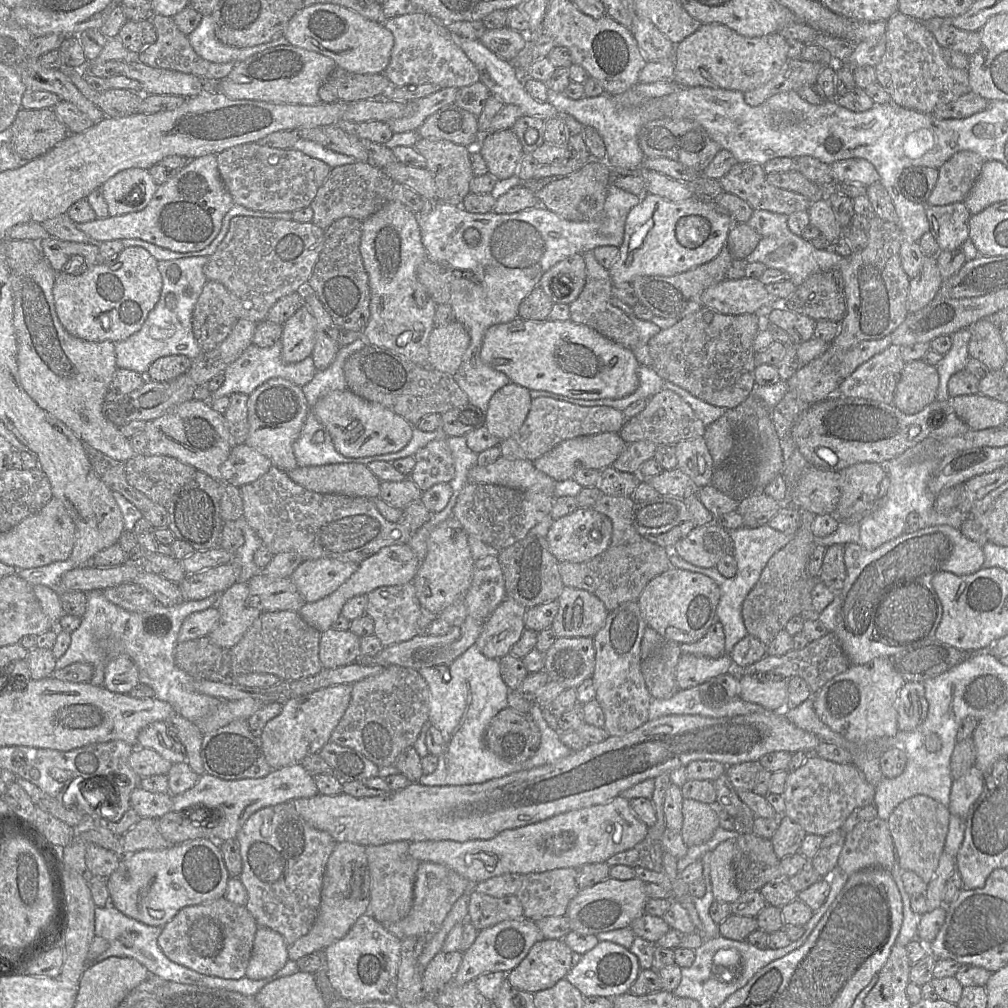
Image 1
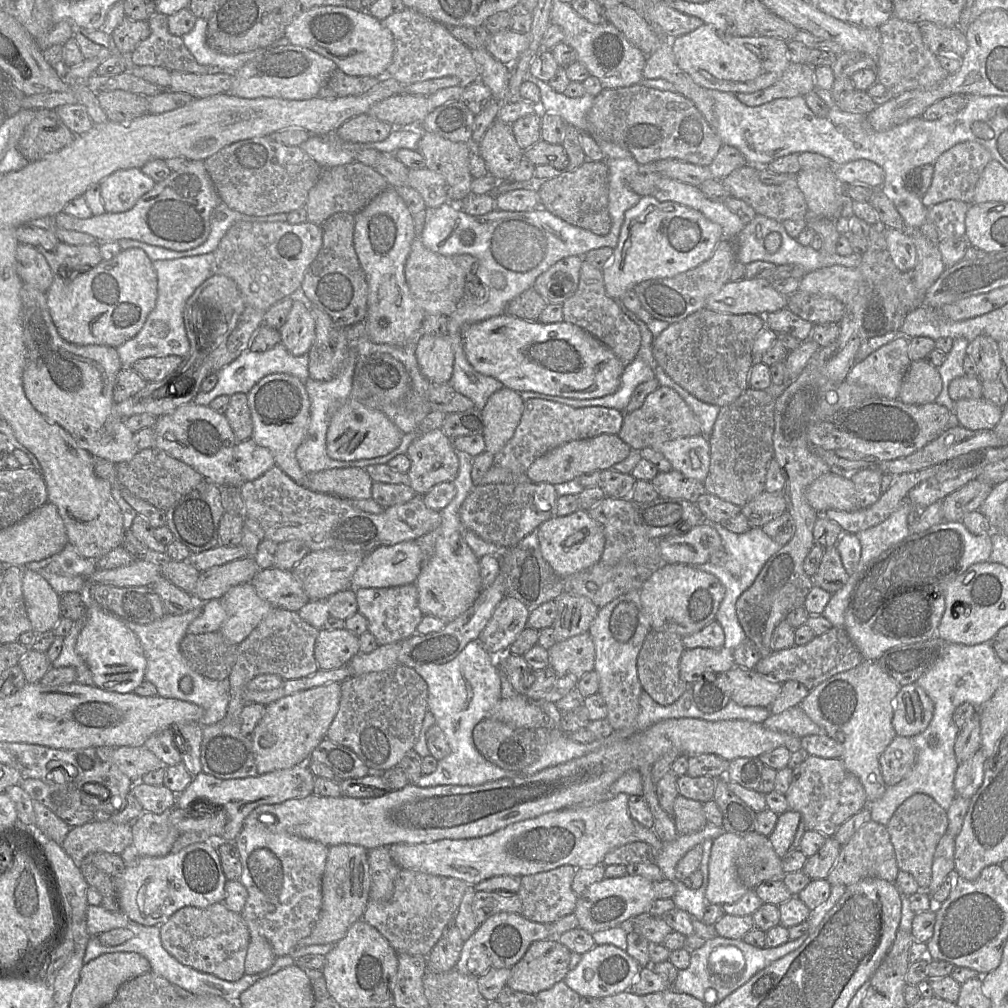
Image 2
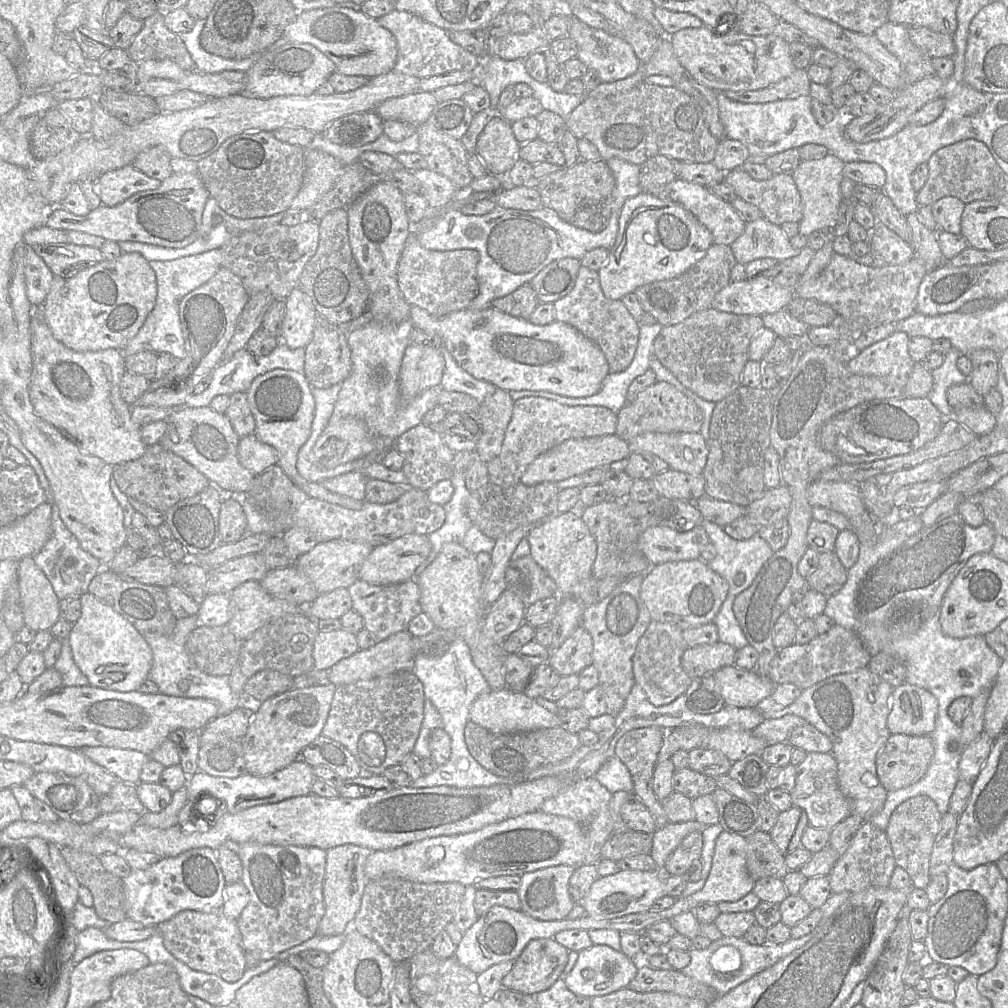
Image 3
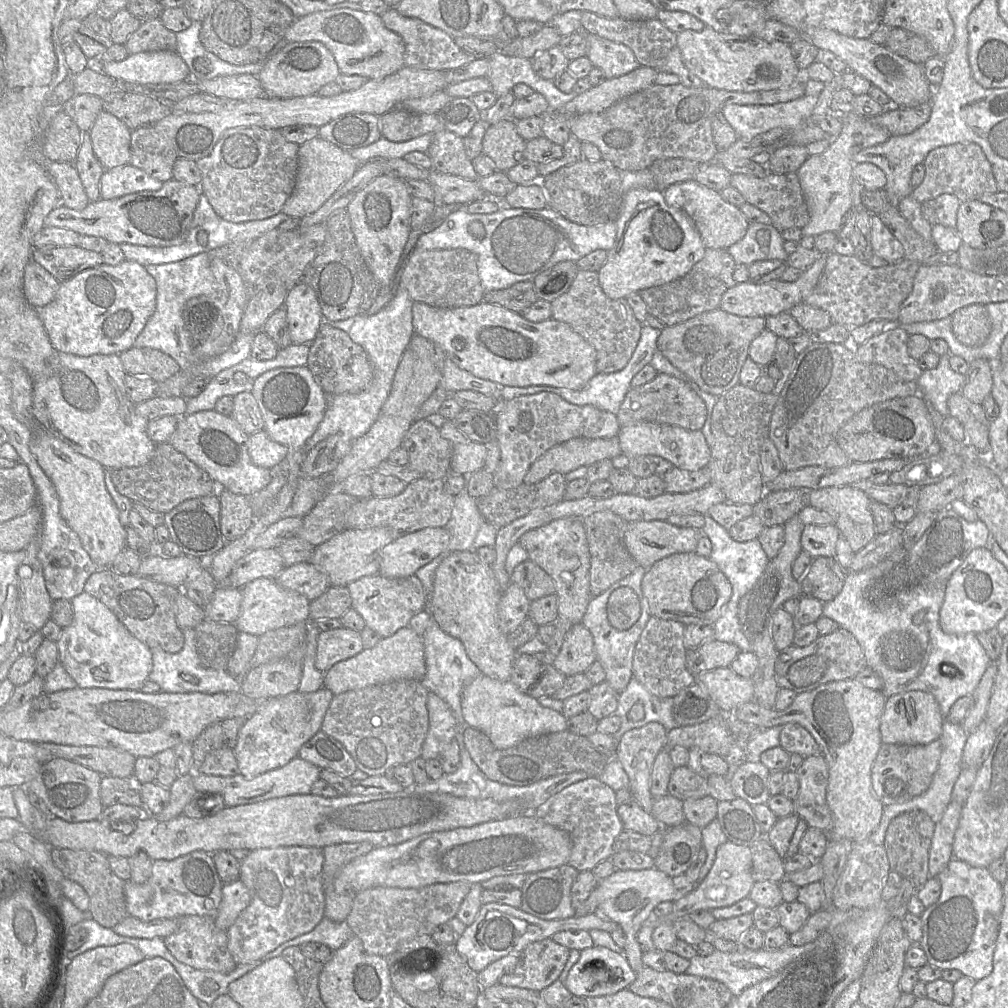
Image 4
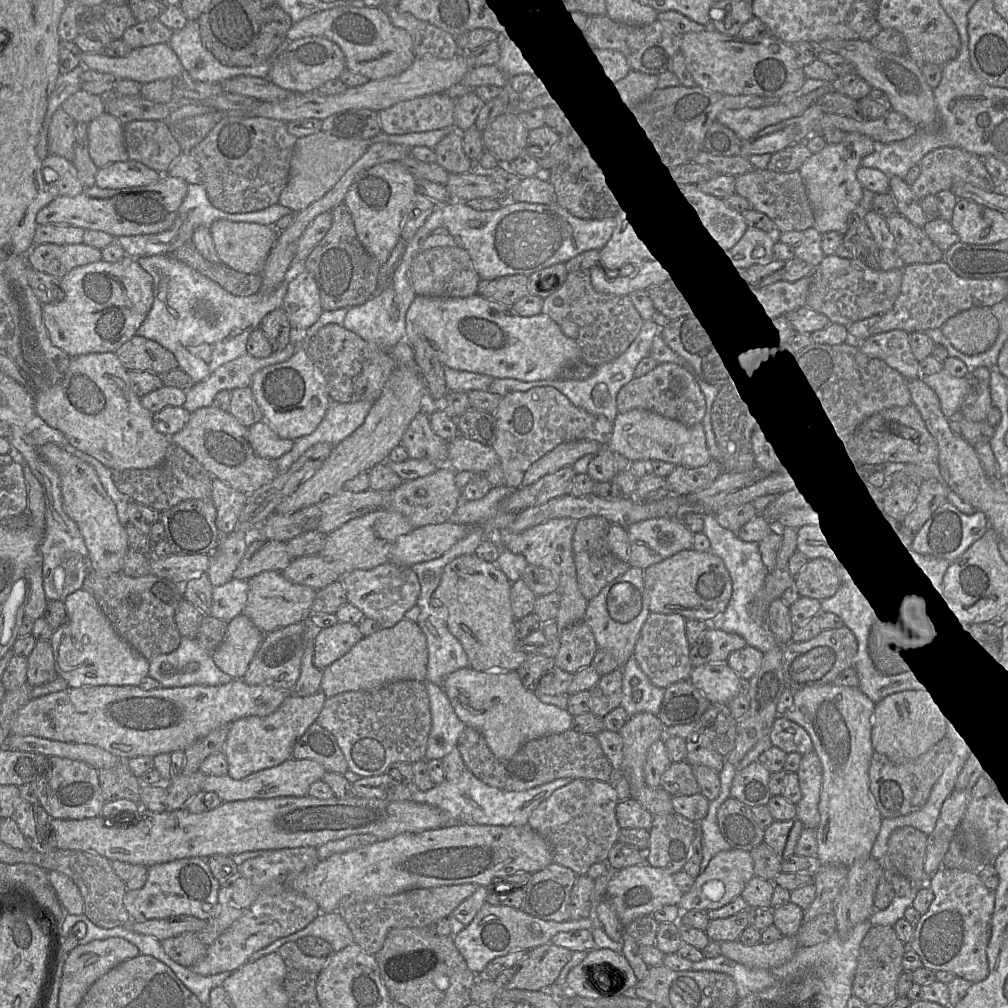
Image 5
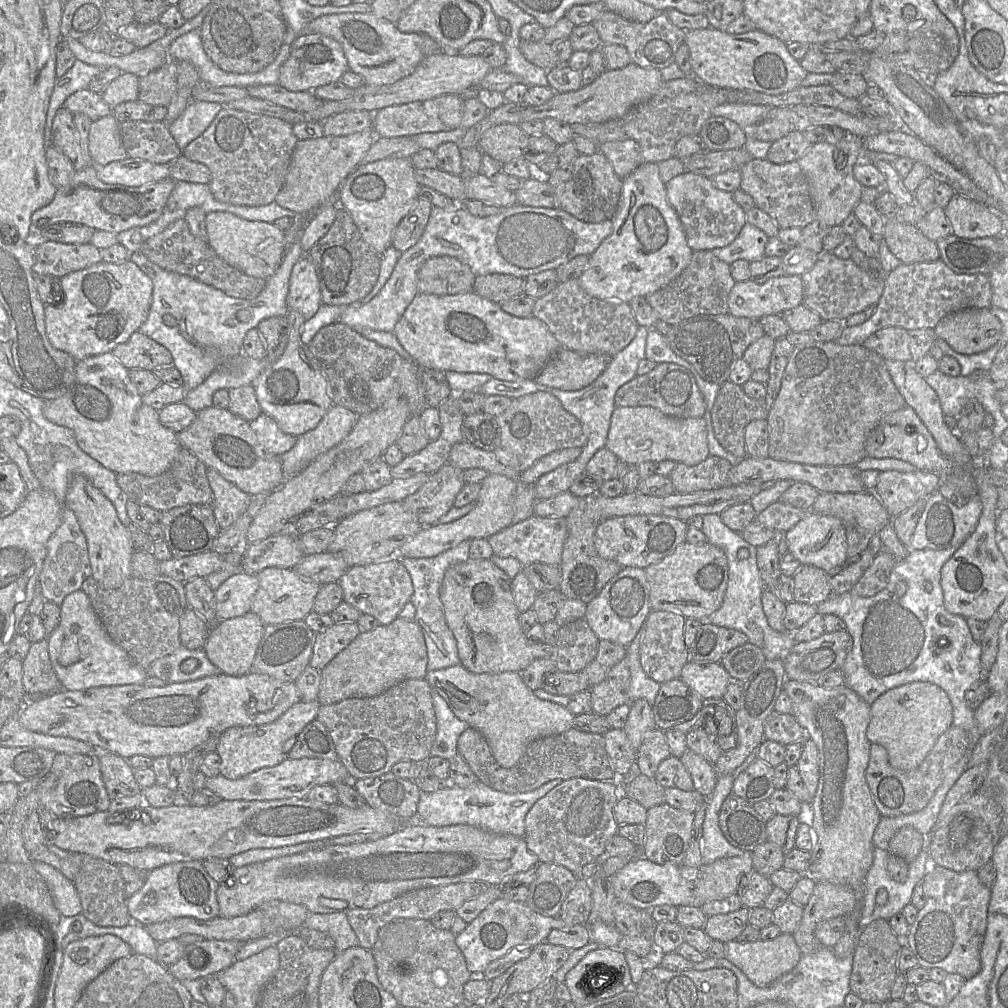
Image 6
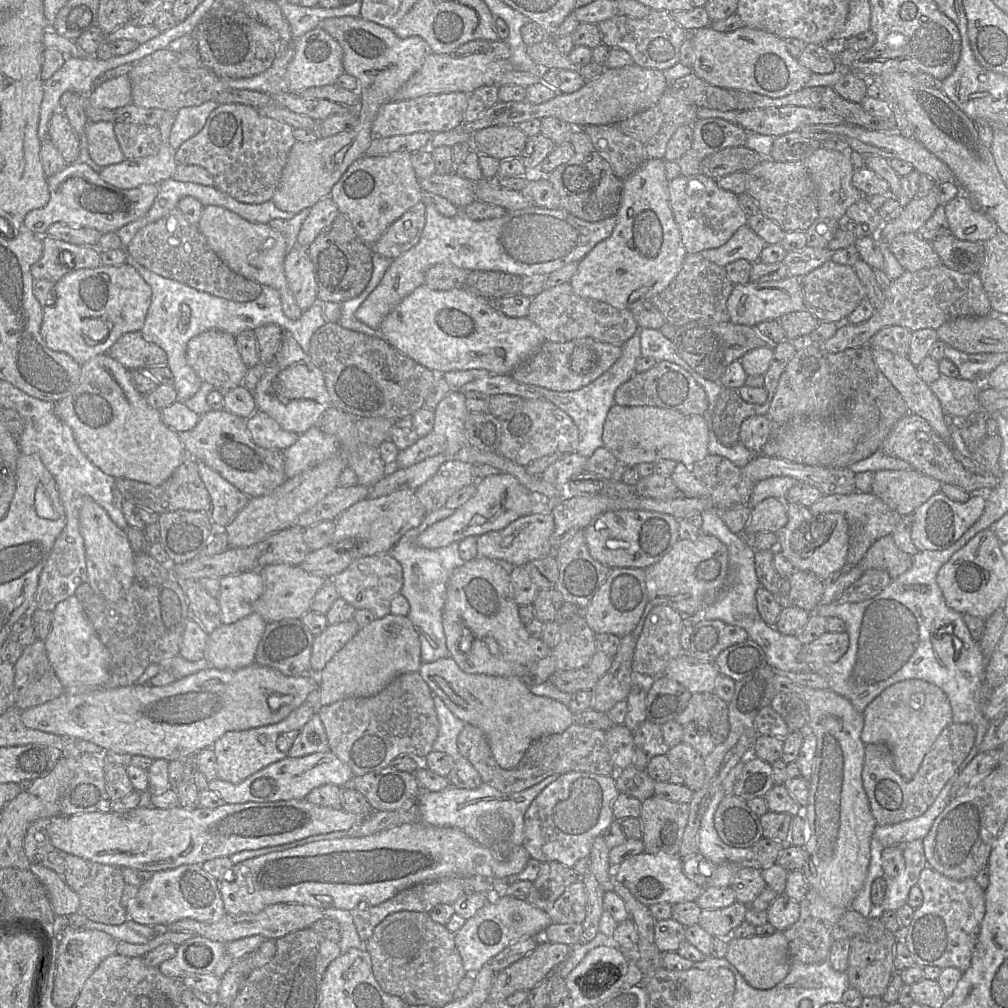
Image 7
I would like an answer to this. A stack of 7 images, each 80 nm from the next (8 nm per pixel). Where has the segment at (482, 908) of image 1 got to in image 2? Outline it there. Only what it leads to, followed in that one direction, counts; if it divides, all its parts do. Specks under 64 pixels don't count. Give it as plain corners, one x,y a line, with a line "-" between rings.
476,891
472,900
472,912
478,925
495,914
521,914
521,910
521,900
516,893

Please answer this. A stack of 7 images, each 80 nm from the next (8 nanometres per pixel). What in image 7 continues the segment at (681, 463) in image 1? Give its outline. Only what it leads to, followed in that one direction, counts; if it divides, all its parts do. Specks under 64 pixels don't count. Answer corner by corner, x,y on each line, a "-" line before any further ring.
614,404
604,423
604,447
619,463
626,465
656,463
666,459
692,465
708,455
708,442
709,428
704,415
683,414
669,408

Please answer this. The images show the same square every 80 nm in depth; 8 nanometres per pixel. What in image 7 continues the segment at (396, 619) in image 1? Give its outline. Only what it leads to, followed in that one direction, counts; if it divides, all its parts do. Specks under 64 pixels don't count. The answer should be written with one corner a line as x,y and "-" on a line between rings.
377,554
356,558
345,570
330,579
336,587
339,597
356,610
366,609
379,619
390,613
393,598
401,594
403,573
401,565
389,554

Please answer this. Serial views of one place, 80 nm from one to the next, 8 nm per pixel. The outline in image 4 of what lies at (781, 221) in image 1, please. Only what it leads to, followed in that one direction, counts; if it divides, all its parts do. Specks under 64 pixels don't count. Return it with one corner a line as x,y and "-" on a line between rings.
749,223
744,237
726,249
736,265
749,266
755,261
766,260
770,240
769,234
763,230
767,227
779,231
772,224

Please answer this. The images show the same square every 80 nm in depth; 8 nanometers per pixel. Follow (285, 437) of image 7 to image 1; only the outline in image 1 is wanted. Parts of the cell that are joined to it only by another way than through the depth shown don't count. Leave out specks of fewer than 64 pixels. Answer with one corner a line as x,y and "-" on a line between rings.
246,443
234,445
229,458
232,478
228,483
239,488
256,481
273,466
266,455

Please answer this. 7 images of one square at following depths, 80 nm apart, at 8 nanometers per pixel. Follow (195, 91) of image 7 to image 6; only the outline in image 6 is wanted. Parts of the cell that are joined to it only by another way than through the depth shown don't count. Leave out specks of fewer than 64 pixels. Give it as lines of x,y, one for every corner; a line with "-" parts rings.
171,59
160,68
139,78
138,100
168,107
177,87
177,61

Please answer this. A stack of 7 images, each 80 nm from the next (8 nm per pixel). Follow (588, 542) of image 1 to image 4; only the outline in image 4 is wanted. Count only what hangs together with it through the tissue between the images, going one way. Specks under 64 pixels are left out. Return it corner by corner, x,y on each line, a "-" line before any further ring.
564,517
523,534
518,542
527,552
528,559
543,569
555,583
558,599
559,625
581,623
591,600
589,586
590,553
585,527
581,518

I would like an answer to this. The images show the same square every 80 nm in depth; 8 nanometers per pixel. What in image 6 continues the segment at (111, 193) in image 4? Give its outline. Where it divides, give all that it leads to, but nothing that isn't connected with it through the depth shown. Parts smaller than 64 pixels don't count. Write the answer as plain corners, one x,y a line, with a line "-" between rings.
127,158
99,167
97,176
106,184
138,187
170,179
170,164
155,164
146,160

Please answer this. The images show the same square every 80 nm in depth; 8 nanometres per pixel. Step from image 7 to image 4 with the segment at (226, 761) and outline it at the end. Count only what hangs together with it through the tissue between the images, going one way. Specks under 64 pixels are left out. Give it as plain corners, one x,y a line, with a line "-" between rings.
325,687
311,693
292,692
263,701
241,727
233,748
240,775
252,779
265,772
281,768
296,758
302,745
319,730
333,693

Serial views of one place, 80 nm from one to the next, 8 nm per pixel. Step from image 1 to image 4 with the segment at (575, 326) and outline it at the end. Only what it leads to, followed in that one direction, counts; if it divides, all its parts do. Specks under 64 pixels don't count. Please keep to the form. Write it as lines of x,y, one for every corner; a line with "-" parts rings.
485,301
475,306
437,308
423,302
412,306
414,333
437,343
447,358
474,376
497,383
500,386
549,385
572,390
583,389
598,371
596,350
567,323
553,318
532,322
522,314

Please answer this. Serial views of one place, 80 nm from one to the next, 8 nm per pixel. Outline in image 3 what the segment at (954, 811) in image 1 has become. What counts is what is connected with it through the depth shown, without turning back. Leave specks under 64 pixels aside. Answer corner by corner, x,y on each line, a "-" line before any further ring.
982,732
975,741
963,748
958,767
959,780
965,780
969,783
975,781
989,756
993,744
994,739

